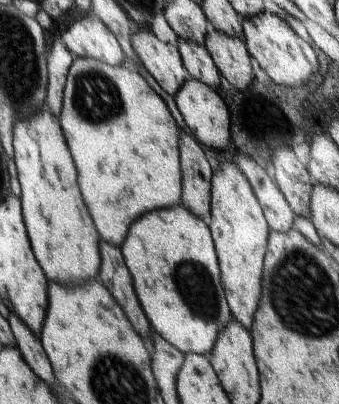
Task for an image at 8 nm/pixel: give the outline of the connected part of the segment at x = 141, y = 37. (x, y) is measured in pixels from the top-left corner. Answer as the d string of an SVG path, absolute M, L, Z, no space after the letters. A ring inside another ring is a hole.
M148 27L131 34L131 41L141 64L165 92L176 96L188 74L178 47L158 40Z

